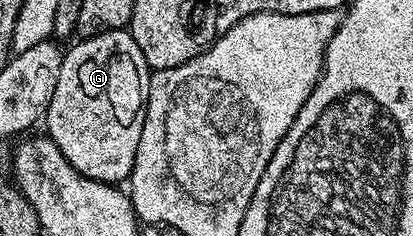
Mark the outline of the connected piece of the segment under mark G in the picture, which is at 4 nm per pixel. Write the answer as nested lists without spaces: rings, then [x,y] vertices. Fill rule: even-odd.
[[[116,29],[115,31],[107,31],[106,33],[94,33],[81,40],[85,41],[81,41],[78,45],[73,45],[70,49],[66,48],[64,50],[61,58],[61,66],[59,67],[59,83],[55,83],[55,95],[51,95],[51,103],[49,104],[49,109],[45,112],[43,125],[49,128],[46,129],[47,136],[59,147],[59,151],[63,151],[67,163],[71,163],[71,167],[75,167],[75,171],[79,171],[96,181],[121,183],[132,173],[135,155],[139,151],[139,135],[143,135],[145,101],[149,98],[151,70],[149,64],[143,59],[143,51],[139,47],[139,43],[135,43],[133,34],[125,29]]]

